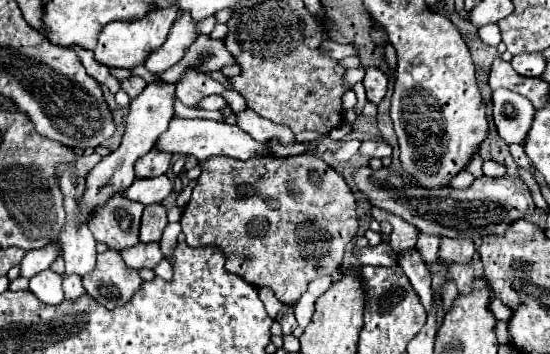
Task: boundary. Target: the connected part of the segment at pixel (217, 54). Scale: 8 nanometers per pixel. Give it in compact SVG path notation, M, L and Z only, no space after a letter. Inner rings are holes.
M199 35L197 41L187 49L185 57L177 65L167 69L161 75L161 79L165 79L167 83L175 83L177 79L181 79L181 75L187 69L197 69L209 75L213 71L221 71L223 67L235 65L235 63L237 61L233 59L233 55L229 55L223 39L211 39L209 35Z

